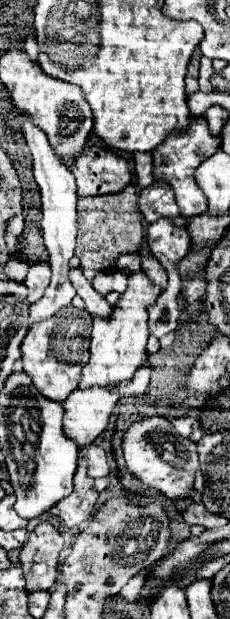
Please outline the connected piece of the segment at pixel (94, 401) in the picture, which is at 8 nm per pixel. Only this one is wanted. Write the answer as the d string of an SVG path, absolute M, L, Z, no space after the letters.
M149 365L141 367L133 379L129 383L121 383L121 387L87 387L87 389L75 389L61 405L65 411L65 419L63 419L63 431L67 435L67 439L75 439L77 447L87 447L91 445L107 427L109 417L113 413L113 407L123 399L123 397L131 397L131 395L143 395L149 387L149 377L151 377L151 369Z

